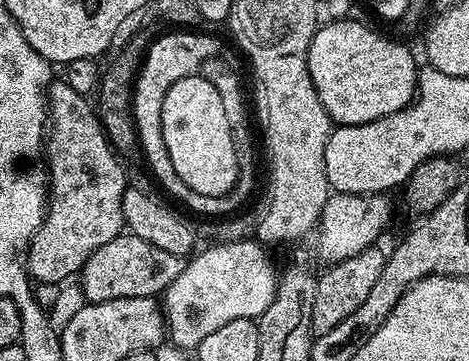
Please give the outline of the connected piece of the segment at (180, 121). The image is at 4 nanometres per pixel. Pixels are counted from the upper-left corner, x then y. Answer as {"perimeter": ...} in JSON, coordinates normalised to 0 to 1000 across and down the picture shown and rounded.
{"perimeter":[[[429,202],[403,208],[358,258],[350,258],[350,302],[341,313],[350,357],[350,402],[358,402],[358,435],[375,465],[375,490],[418,535],[435,546],[469,546],[507,510],[507,438],[495,391],[495,355],[478,324],[478,291],[461,235]]]}

